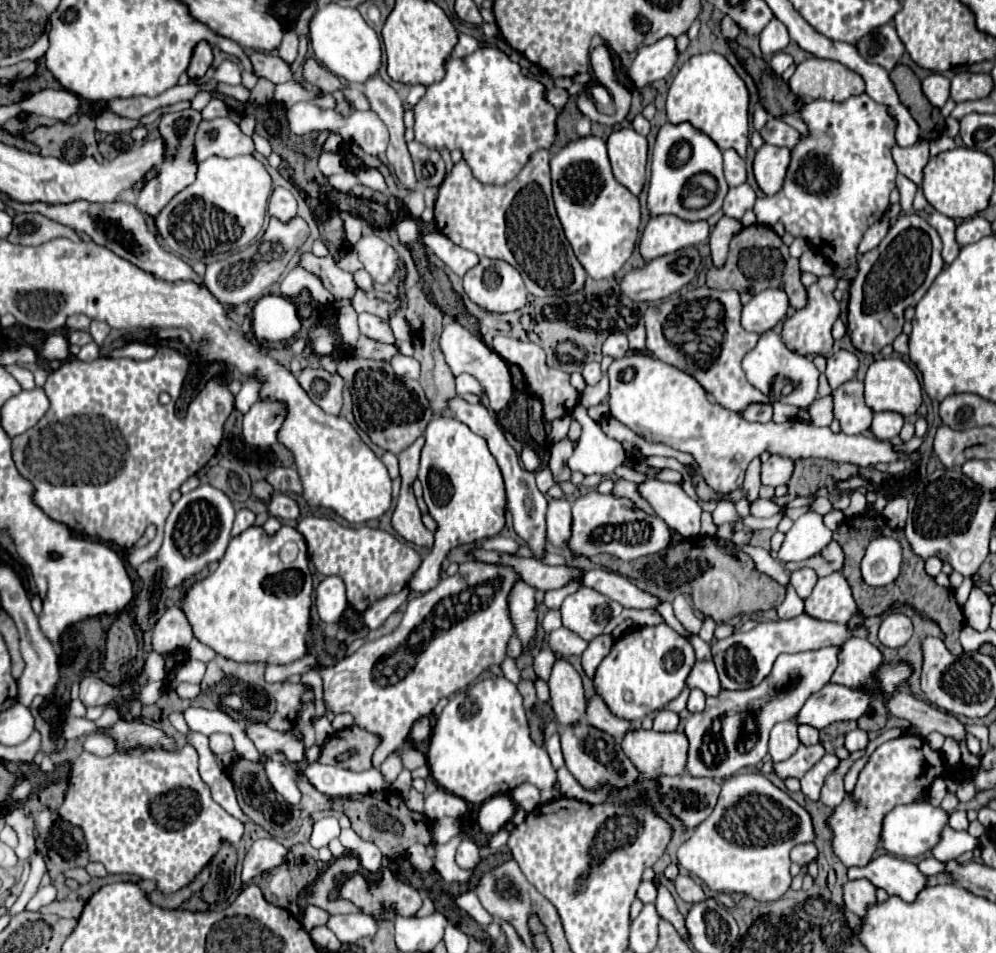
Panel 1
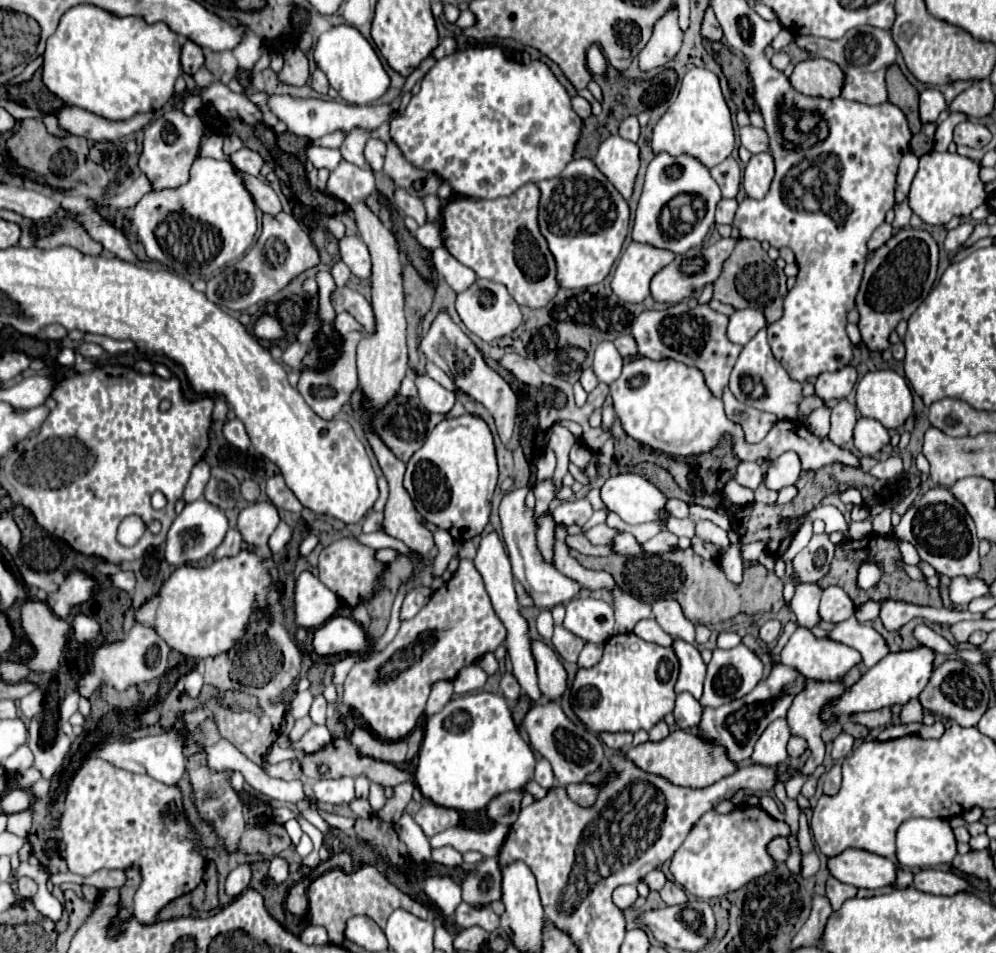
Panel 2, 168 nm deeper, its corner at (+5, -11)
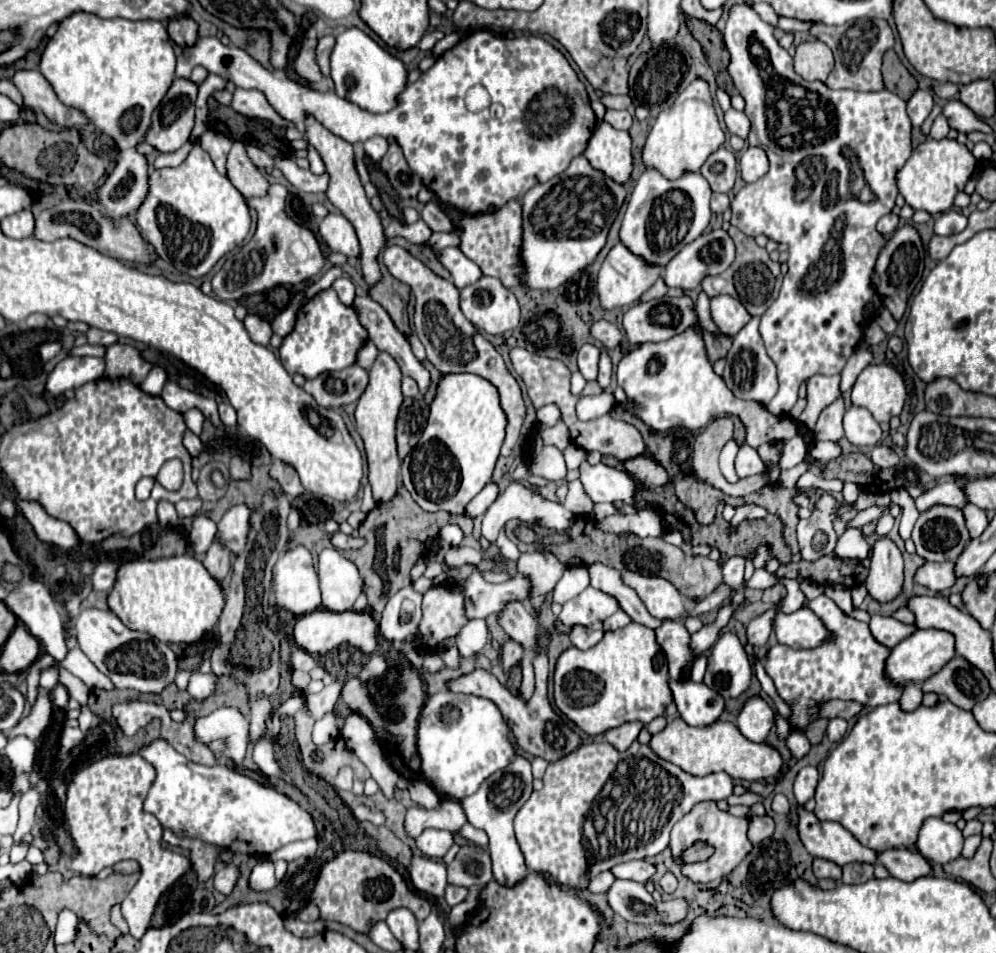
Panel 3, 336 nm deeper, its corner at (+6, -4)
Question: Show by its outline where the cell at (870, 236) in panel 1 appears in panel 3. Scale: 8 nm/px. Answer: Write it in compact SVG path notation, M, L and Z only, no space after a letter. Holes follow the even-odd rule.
M891 212L891 214L887 214L887 216L883 216L883 218L879 220L877 230L879 230L883 236L891 236L891 234L897 230L897 224L899 224L899 216Z

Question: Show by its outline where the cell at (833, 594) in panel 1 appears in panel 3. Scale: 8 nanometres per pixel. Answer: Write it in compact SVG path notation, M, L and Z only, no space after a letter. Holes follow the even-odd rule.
M827 586L827 588L825 588L825 594L827 594L843 612L851 614L851 612L855 610L849 588L845 588L845 586Z

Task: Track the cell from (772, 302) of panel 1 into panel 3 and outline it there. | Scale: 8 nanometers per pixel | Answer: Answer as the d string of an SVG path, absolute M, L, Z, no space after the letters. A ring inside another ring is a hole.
M731 296L711 298L711 316L717 328L729 336L735 336L735 332L739 332L739 328L751 320L751 314L743 308L743 304Z

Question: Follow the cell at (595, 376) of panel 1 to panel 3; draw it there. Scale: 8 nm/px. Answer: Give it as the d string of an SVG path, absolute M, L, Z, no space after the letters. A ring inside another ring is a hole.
M583 344L581 346L581 350L577 354L577 362L579 362L579 370L585 376L585 380L595 380L597 378L599 356L601 356L601 348L597 348L593 344Z

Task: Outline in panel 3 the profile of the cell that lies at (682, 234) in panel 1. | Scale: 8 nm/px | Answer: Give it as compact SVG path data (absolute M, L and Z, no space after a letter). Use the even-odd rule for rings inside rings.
M619 242L617 246L611 248L611 252L607 254L607 258L601 264L601 270L597 274L596 291L599 294L599 306L603 310L613 310L613 308L623 308L623 306L631 306L639 300L639 296L653 286L653 282L659 278L661 268L643 264L643 260L639 260L639 256L627 252L627 248L623 248L623 244Z

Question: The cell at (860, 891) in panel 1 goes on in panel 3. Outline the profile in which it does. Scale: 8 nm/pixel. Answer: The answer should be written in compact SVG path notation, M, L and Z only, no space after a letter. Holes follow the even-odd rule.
M813 858L813 874L817 878L841 878L841 868L831 862L831 860L823 860L823 858Z

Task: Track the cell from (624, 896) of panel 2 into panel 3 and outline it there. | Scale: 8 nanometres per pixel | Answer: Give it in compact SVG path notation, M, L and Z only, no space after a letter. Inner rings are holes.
M601 872L601 874L597 874L595 878L589 880L587 888L589 888L591 892L607 892L609 886L613 884L613 880L615 880L615 876L613 876L611 872Z

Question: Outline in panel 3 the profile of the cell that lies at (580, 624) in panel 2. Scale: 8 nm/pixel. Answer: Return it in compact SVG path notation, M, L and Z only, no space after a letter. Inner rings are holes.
M589 586L579 596L563 604L559 620L565 626L575 626L575 624L591 626L597 620L609 618L617 610L619 610L619 602L613 596Z

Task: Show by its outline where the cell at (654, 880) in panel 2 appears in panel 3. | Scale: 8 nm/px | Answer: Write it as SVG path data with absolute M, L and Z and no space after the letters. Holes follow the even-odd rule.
M629 860L629 862L621 862L617 866L611 868L615 878L627 878L627 880L635 880L635 882L647 882L653 872L655 866L645 862L645 860Z

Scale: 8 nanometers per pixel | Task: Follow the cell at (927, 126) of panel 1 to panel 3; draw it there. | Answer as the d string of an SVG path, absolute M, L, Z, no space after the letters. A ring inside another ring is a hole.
M887 50L883 56L883 80L885 80L885 88L895 92L897 96L901 96L903 100L909 100L911 94L917 90L917 80L909 74L909 70L901 64L901 60L897 58L895 50Z

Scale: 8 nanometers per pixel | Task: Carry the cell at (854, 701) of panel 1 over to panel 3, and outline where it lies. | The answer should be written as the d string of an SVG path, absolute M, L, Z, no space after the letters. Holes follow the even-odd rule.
M917 630L913 636L903 640L903 644L897 644L891 650L891 656L887 658L887 676L895 684L907 684L907 682L923 682L931 678L935 672L939 672L951 658L955 656L955 638L951 632L945 630Z

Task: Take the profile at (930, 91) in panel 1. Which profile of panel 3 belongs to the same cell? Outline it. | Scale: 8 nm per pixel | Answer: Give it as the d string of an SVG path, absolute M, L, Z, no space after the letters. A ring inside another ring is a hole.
M917 90L909 100L907 100L907 116L913 126L921 126L925 118L931 114L933 108L933 96L927 90Z

